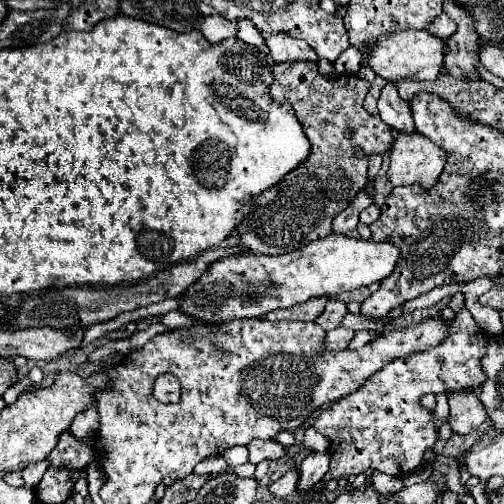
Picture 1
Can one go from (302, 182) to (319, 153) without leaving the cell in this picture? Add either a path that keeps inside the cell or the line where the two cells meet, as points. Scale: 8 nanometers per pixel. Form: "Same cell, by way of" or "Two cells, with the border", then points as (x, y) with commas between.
Same cell, by way of (305, 177)

